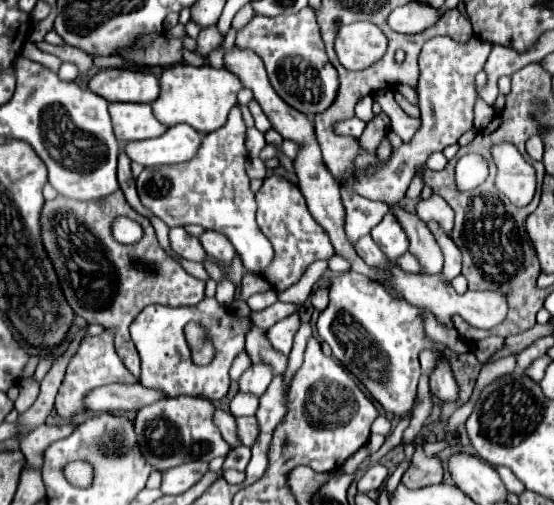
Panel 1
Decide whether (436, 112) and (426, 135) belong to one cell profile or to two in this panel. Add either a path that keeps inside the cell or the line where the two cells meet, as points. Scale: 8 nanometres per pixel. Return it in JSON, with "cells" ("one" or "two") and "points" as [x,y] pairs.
{"cells":"one","points":[[432,136]]}

